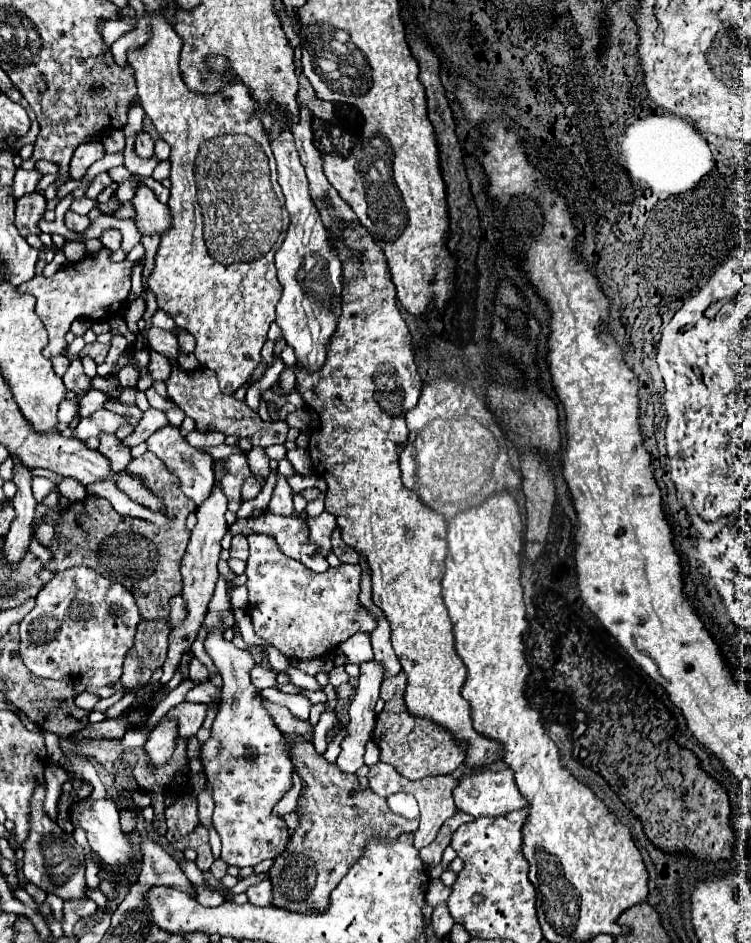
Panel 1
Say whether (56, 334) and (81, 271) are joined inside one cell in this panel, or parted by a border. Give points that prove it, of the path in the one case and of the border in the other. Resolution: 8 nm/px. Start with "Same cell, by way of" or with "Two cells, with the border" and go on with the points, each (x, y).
Same cell, by way of (79, 302)

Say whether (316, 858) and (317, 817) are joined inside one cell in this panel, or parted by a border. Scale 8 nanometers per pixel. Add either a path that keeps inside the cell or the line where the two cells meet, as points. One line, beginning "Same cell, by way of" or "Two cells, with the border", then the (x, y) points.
Same cell, by way of (324, 856)

